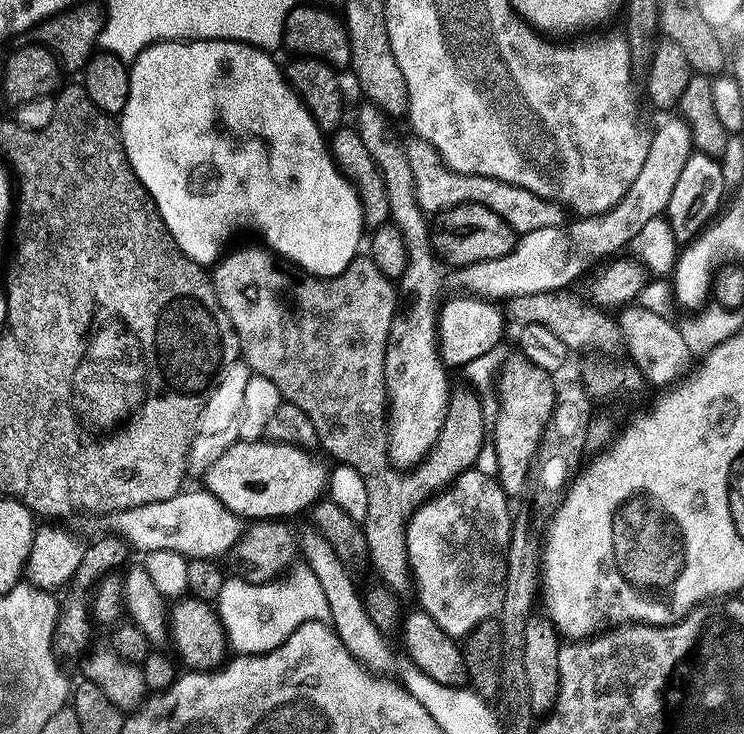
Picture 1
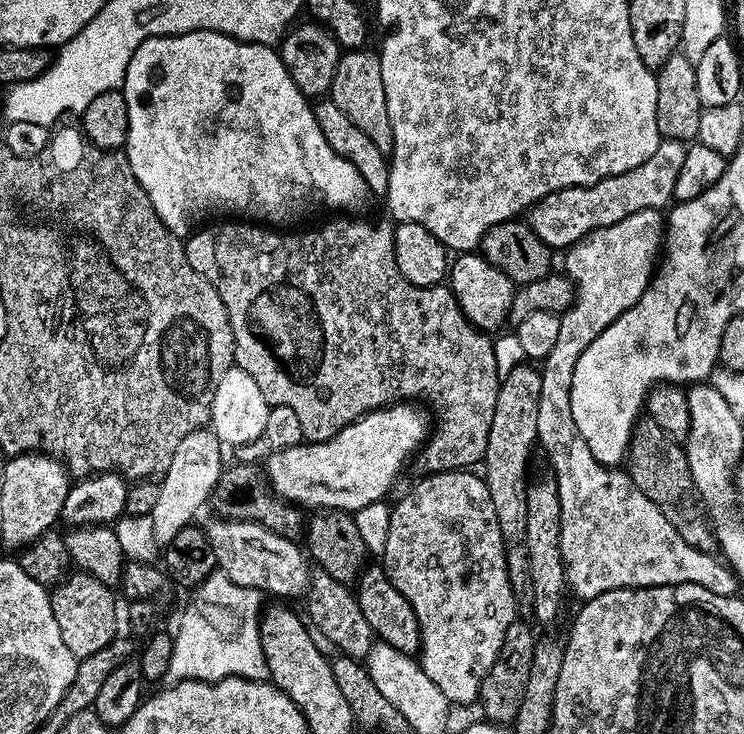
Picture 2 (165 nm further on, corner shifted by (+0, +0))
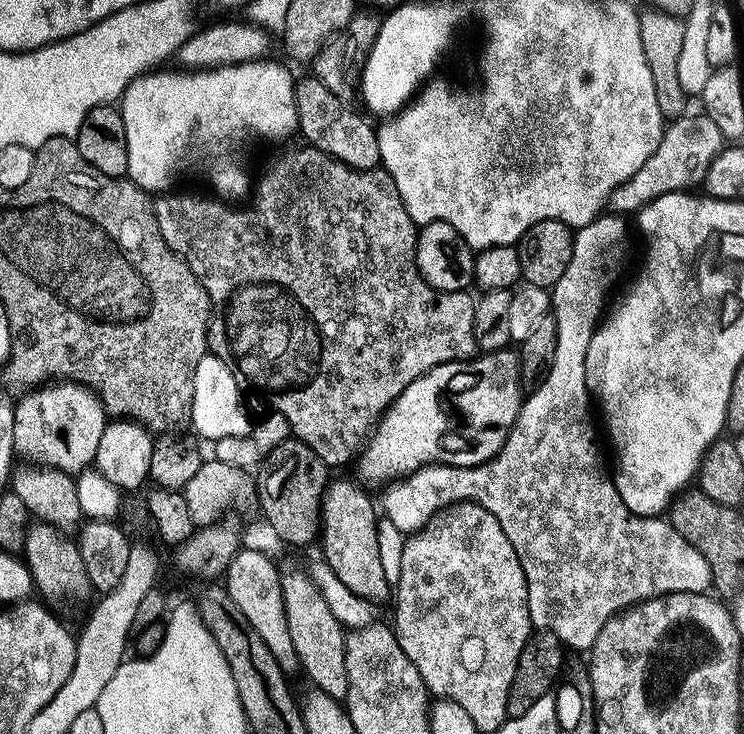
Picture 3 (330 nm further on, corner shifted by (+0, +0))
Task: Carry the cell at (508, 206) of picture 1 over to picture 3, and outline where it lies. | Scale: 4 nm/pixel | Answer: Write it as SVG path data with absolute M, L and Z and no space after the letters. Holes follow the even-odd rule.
M705 114L678 116L665 127L662 142L658 142L658 150L654 150L654 154L650 154L650 158L642 162L642 170L638 170L638 174L630 174L630 178L626 178L626 182L618 185L608 196L607 207L616 214L636 214L659 196L671 192L687 193L692 190L688 188L695 184L696 187L703 185L710 162L714 162L725 144L723 134Z

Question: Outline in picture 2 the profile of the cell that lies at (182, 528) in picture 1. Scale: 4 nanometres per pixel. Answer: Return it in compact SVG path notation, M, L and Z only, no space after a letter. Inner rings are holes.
M213 519L206 524L208 541L216 555L219 571L228 579L243 588L255 588L261 594L269 592L272 596L303 597L307 593L310 560L299 543L287 541L250 521Z

